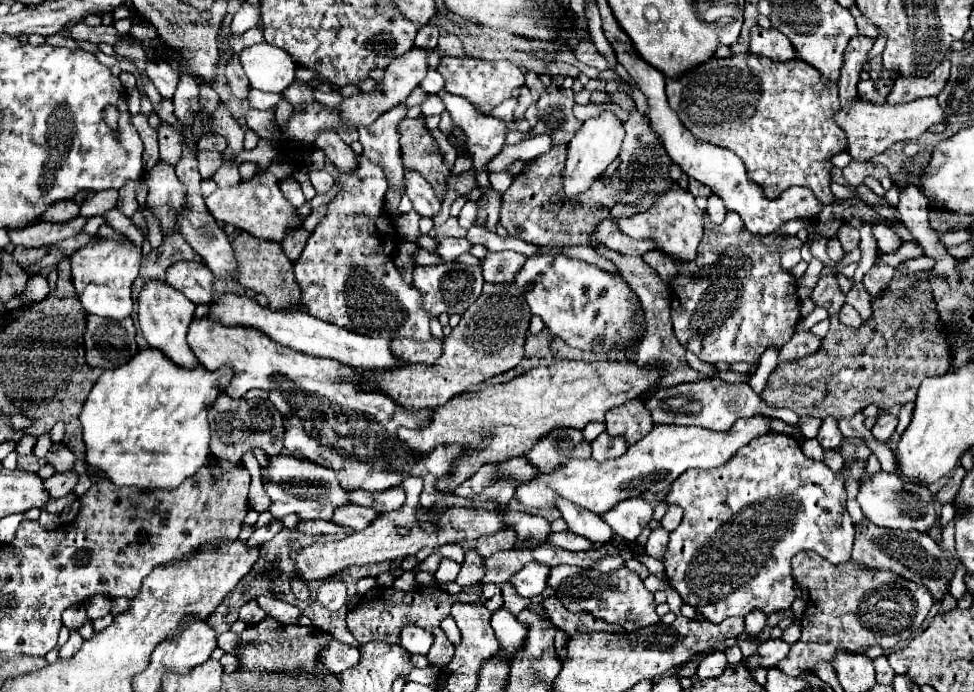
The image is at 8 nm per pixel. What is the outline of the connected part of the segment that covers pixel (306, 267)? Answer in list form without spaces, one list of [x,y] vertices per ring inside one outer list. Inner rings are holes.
[[[358,156],[358,170],[352,174],[340,174],[338,184],[344,188],[334,200],[328,202],[330,210],[326,218],[312,232],[300,260],[294,264],[296,282],[302,288],[302,304],[308,312],[320,320],[330,324],[348,328],[350,332],[374,336],[374,338],[410,338],[418,342],[430,340],[430,318],[422,308],[422,296],[410,284],[402,280],[400,270],[394,266],[394,250],[396,250],[396,228],[390,224],[388,214],[384,210],[384,194],[388,190],[388,182],[382,174],[380,166],[374,166],[368,158]]]

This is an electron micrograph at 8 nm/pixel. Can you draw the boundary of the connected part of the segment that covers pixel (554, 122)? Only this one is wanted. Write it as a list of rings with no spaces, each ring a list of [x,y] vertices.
[[[554,88],[540,96],[536,102],[538,108],[538,122],[532,128],[534,134],[548,134],[552,138],[552,146],[556,144],[568,144],[572,136],[580,130],[582,122],[574,118],[574,92]]]

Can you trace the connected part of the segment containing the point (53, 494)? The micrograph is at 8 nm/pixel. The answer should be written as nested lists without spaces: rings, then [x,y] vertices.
[[[74,470],[66,472],[66,474],[54,474],[48,480],[44,480],[42,486],[46,486],[46,492],[50,494],[50,498],[62,498],[66,494],[70,494],[70,490],[76,486],[78,476]]]

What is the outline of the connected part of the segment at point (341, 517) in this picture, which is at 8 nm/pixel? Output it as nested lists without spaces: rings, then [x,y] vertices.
[[[342,506],[334,512],[332,522],[340,524],[340,526],[350,526],[354,530],[364,530],[366,526],[370,526],[370,522],[378,520],[382,516],[382,512],[372,510],[372,508],[364,508],[364,506]]]

